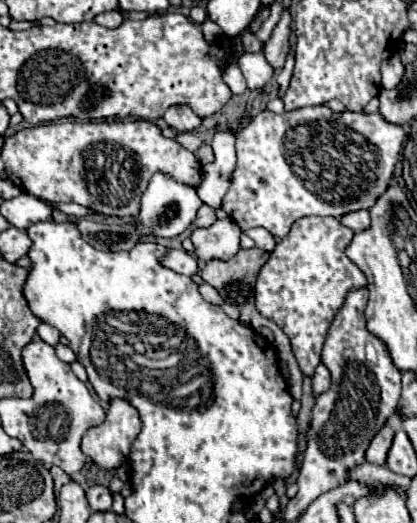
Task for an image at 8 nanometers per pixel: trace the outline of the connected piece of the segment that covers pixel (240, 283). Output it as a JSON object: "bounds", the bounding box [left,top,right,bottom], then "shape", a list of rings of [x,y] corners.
{"bounds":[200,248,302,400],"shape":[[[250,248],[250,250],[240,250],[234,258],[230,258],[228,262],[224,262],[224,260],[210,260],[206,266],[204,266],[204,270],[200,270],[200,276],[204,278],[204,282],[208,282],[210,286],[214,286],[218,292],[220,292],[220,296],[222,296],[222,300],[226,302],[226,304],[232,304],[232,306],[236,306],[238,310],[240,310],[240,322],[242,324],[246,324],[246,326],[252,326],[252,328],[260,328],[260,326],[268,326],[269,329],[274,332],[274,346],[277,351],[277,355],[280,360],[286,362],[288,368],[290,368],[290,392],[292,392],[292,396],[296,398],[296,400],[300,400],[300,396],[302,396],[302,374],[300,374],[300,370],[298,370],[298,366],[296,366],[296,360],[294,360],[294,354],[292,354],[292,348],[290,348],[290,340],[288,340],[288,336],[276,326],[275,322],[272,320],[266,320],[258,310],[256,310],[256,306],[254,306],[254,282],[256,282],[256,274],[260,272],[260,266],[266,262],[270,258],[270,252],[264,252],[264,250],[260,250],[260,248]]]}

